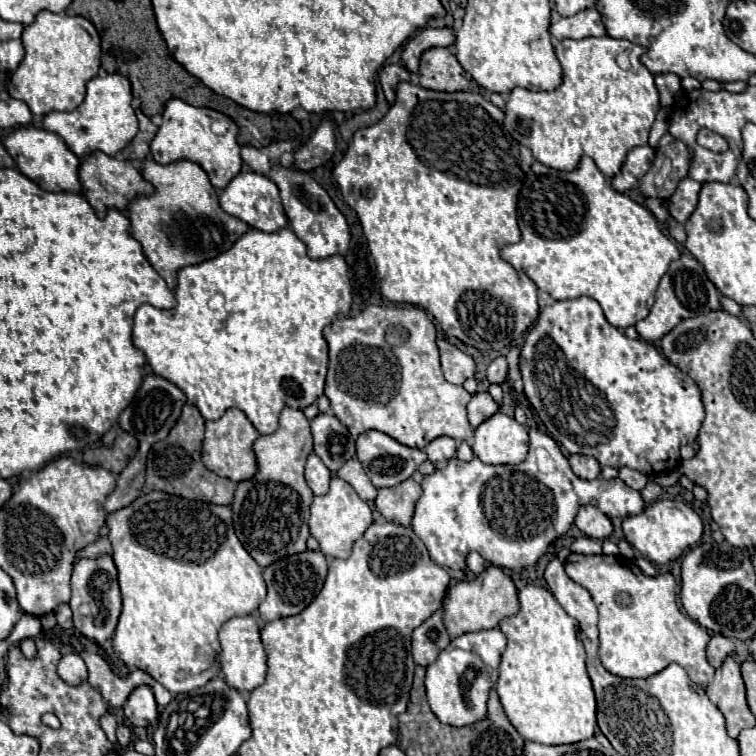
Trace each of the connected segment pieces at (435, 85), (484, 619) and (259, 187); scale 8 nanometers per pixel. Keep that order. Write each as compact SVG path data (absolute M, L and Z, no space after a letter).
M433 47L433 49L427 49L421 57L421 63L419 63L419 85L425 87L425 89L433 89L433 91L467 91L469 89L469 81L465 79L465 71L463 67L459 65L459 61L455 59L455 55L449 51L449 49L443 49L443 47Z
M489 565L481 575L477 575L475 581L463 581L455 583L449 589L447 599L443 601L445 611L445 627L451 637L463 635L467 631L479 631L479 629L493 629L499 625L503 617L511 617L519 611L519 597L517 587L509 575L497 565Z
M247 171L247 173L239 173L219 195L219 203L223 207L225 213L245 221L247 225L259 229L259 231L267 231L267 233L273 233L273 231L279 231L283 227L287 227L287 217L283 213L283 205L281 205L281 197L279 197L279 189L277 185L261 175L261 173L255 173L255 171Z

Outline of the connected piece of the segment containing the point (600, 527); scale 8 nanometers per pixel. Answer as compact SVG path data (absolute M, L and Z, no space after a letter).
M583 505L575 517L575 525L591 539L607 539L613 533L611 519L593 505Z

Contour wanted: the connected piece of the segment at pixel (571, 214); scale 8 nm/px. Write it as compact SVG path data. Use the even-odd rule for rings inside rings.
M583 157L577 165L577 169L573 171L557 171L557 169L551 169L539 161L535 161L531 165L531 171L527 173L525 177L525 183L521 187L521 193L519 193L519 203L517 203L517 221L519 221L519 229L521 229L521 241L515 243L515 245L507 245L501 249L501 257L511 263L517 271L525 271L529 275L529 279L541 289L541 291L547 291L553 299L575 299L575 297L581 297L581 295L587 295L587 297L593 297L595 301L599 301L599 305L603 307L603 313L607 317L607 321L613 325L613 327L619 327L619 329L625 329L629 325L635 325L639 319L647 317L653 303L655 303L655 289L659 287L659 281L661 277L665 275L665 271L669 269L669 263L675 261L679 257L679 251L675 247L673 241L669 241L657 227L657 221L653 217L653 213L649 209L645 209L643 205L635 203L631 197L615 191L607 179L603 177L603 173L597 169L595 161L589 159L589 157Z

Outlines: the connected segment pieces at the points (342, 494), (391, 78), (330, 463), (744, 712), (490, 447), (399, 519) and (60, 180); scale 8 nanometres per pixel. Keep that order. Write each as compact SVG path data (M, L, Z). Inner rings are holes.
M331 479L331 489L327 495L319 495L311 503L311 517L309 517L309 531L319 541L319 547L325 557L339 557L347 559L351 555L353 543L363 537L367 527L373 523L369 505L355 493L355 489L339 479Z
M395 63L395 65L385 65L381 69L381 87L383 87L383 93L385 93L389 103L393 103L395 85L401 83L401 81L411 81L411 73L409 73L409 69L405 65Z
M319 413L311 421L311 431L315 439L315 453L321 457L331 473L337 473L345 461L357 455L355 439L335 415Z
M731 655L719 669L707 687L707 697L721 709L727 719L727 731L737 737L741 729L755 725L755 715L751 713L745 697L745 683L741 677L741 663Z
M497 411L473 435L473 453L489 465L517 465L527 457L529 435L513 417Z
M407 479L395 487L379 489L375 507L387 521L409 527L419 497L421 497L421 485L415 483L413 479Z
M33 126L19 127L3 143L9 155L15 159L19 171L31 181L35 181L41 189L47 189L51 193L61 193L61 191L81 193L83 189L79 181L81 161L79 157L75 157L75 153L71 153L71 149L67 149L67 143L57 133L35 129Z

